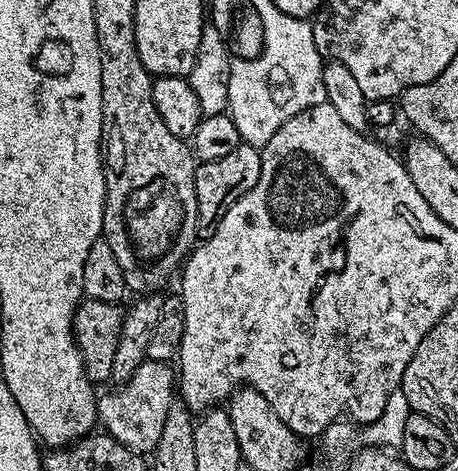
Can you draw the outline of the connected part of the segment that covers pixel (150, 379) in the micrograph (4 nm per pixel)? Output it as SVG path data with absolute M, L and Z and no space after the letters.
M143 361L130 380L123 382L113 393L99 398L96 415L103 432L141 455L155 454L162 426L174 404L174 369L167 361Z

